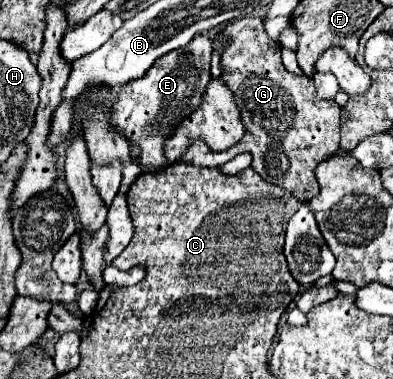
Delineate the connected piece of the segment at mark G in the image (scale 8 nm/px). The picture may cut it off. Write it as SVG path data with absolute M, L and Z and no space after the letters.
M242 17L234 23L228 23L224 27L224 33L230 35L232 41L224 47L222 53L222 77L228 83L228 87L234 91L236 103L242 111L246 133L240 139L240 143L220 152L211 151L203 140L196 139L178 159L178 163L184 161L196 167L222 167L226 161L234 159L236 153L250 153L254 157L252 169L256 169L256 173L260 173L264 181L286 189L298 201L310 201L318 193L318 185L314 177L316 165L324 161L324 157L334 155L340 145L340 107L336 105L334 99L320 99L316 95L312 77L294 75L284 69L280 61L280 45L276 41L270 41L260 17Z

